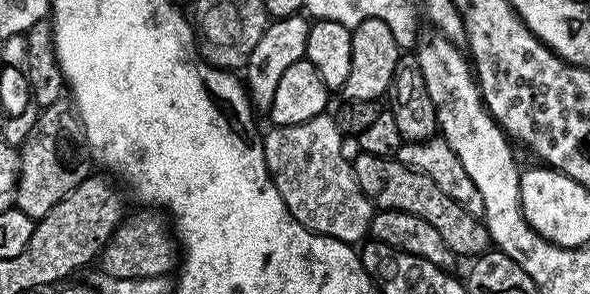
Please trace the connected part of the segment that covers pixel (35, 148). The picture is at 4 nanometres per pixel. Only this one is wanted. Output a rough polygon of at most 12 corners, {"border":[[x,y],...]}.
{"border":[[42,109],[19,147],[16,209],[40,220],[81,183]]}

